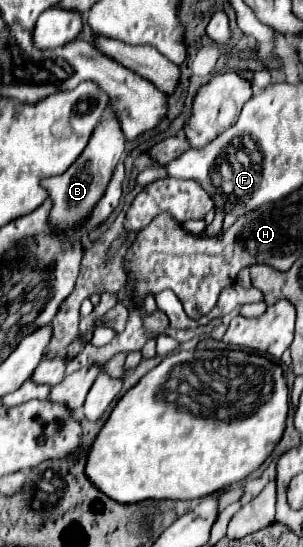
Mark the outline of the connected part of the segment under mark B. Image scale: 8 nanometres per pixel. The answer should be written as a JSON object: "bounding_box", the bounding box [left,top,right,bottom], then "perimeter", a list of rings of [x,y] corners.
{"bounding_box":[42,115,126,231],"perimeter":[[[108,115],[94,129],[92,139],[88,141],[84,153],[74,161],[74,165],[68,171],[64,171],[62,175],[48,177],[42,181],[42,187],[50,193],[50,199],[54,201],[54,207],[50,213],[50,223],[56,229],[60,229],[60,231],[72,229],[72,227],[80,225],[92,213],[92,207],[100,201],[100,195],[104,195],[106,185],[112,177],[112,171],[124,153],[124,145],[126,145],[126,139],[124,139],[118,117]]]}

